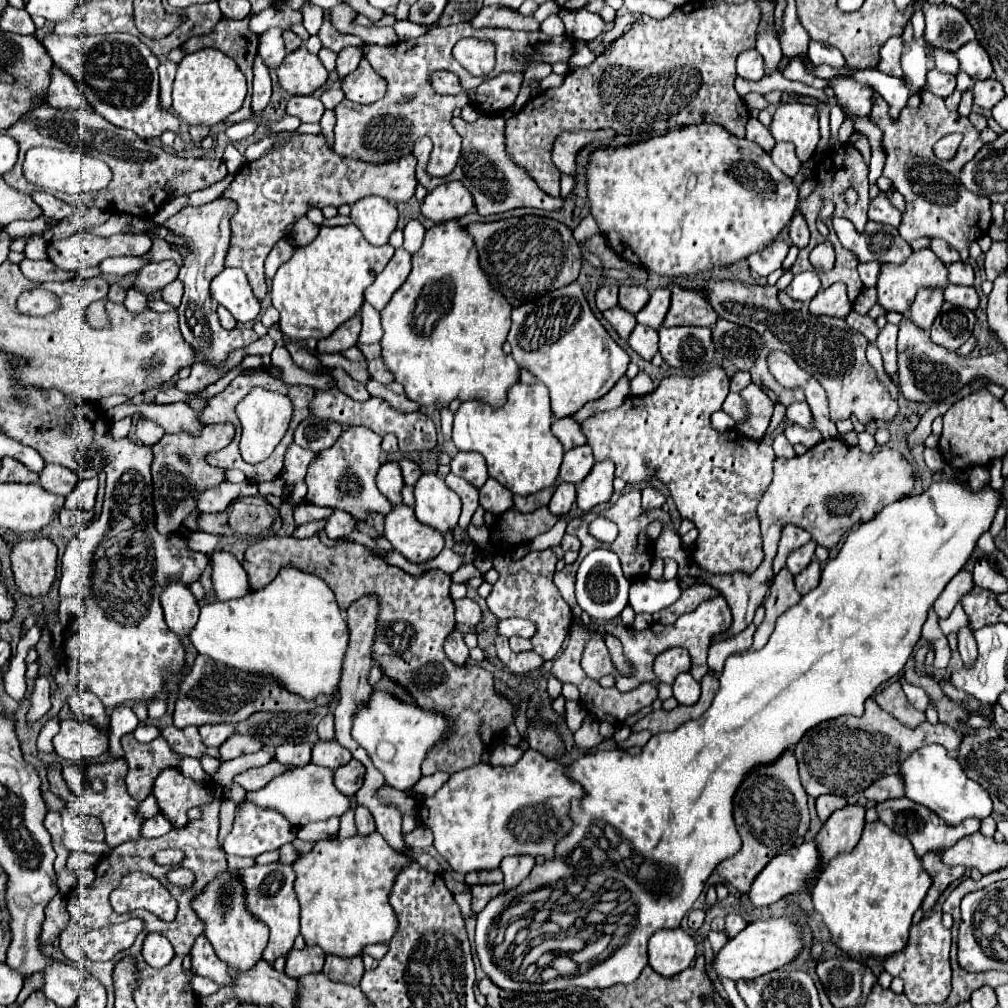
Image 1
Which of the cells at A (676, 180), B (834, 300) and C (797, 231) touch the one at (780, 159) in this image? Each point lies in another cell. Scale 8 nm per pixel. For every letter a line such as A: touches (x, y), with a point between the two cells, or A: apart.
A: touches (778, 166)
B: apart
C: apart

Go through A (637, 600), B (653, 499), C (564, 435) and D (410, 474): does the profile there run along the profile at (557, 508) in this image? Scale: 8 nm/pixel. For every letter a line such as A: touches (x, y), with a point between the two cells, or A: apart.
A: apart
B: apart
C: apart
D: apart

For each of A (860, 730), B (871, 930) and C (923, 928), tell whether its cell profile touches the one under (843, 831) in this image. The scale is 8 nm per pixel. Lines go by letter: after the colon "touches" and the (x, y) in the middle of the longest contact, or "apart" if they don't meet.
A: touches (833, 812)
B: touches (848, 850)
C: apart

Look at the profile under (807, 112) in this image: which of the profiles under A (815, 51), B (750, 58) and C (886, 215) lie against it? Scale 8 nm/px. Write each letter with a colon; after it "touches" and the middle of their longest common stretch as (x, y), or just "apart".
A: apart
B: apart
C: apart

